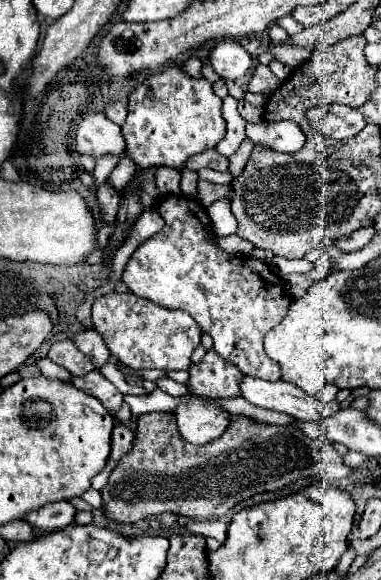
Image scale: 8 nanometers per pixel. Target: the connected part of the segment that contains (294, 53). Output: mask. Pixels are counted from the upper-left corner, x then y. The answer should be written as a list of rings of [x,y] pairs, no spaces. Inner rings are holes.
[[[270,43],[268,51],[282,63],[290,65],[290,67],[298,67],[302,65],[304,61],[310,59],[312,55],[312,49],[300,49],[300,47],[286,47],[286,45],[274,45]]]

